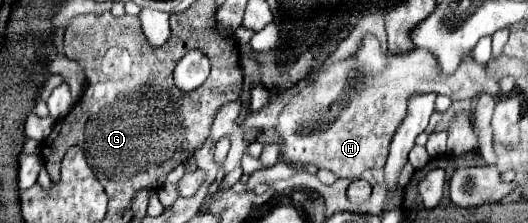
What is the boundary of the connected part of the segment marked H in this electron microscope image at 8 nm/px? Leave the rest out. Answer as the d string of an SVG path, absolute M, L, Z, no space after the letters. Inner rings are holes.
M369 35L369 37L365 37L361 51L353 59L331 65L329 71L317 75L315 83L309 83L307 87L303 87L301 93L289 101L289 105L285 107L285 111L279 117L279 125L277 125L277 131L283 137L281 155L285 155L287 159L293 159L293 161L313 163L319 169L329 169L337 177L357 177L365 169L379 169L385 165L385 159L389 155L389 143L405 117L409 95L413 95L417 91L419 93L435 91L435 93L443 93L443 95L449 95L451 99L455 99L456 110L448 110L444 113L445 120L441 120L435 128L435 131L446 131L454 116L460 112L466 111L472 114L471 105L474 97L481 93L495 95L495 83L497 83L497 79L489 73L489 65L477 63L473 59L473 51L469 51L469 55L465 55L465 59L461 59L457 71L453 71L449 75L441 75L441 71L437 71L437 59L433 59L433 55L429 51L415 49L407 55L389 57L385 51L381 51L377 39Z

